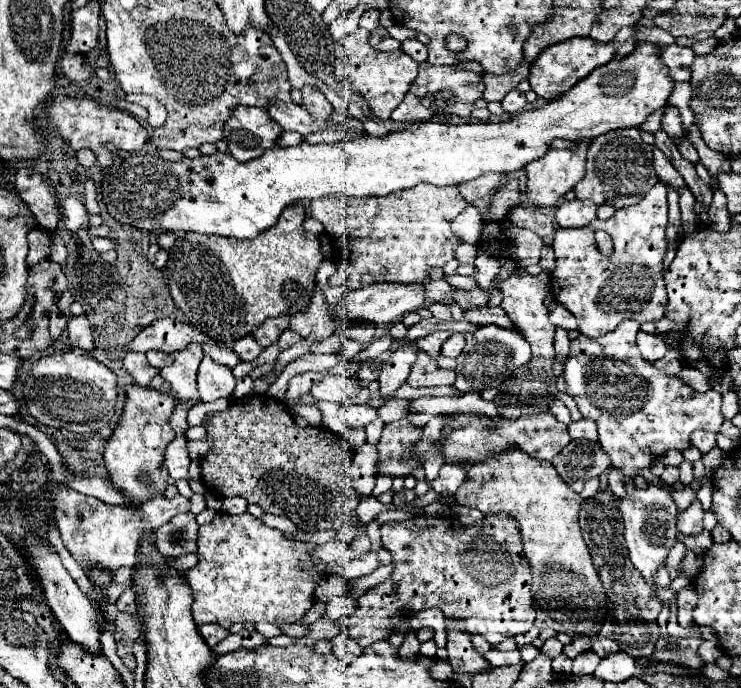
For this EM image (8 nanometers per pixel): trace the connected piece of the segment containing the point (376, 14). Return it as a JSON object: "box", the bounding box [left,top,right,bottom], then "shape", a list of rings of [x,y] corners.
{"box":[360,11,380,31],"shape":[[[366,11],[362,17],[360,17],[360,27],[362,29],[368,29],[368,31],[374,31],[378,27],[378,21],[380,21],[380,11]]]}

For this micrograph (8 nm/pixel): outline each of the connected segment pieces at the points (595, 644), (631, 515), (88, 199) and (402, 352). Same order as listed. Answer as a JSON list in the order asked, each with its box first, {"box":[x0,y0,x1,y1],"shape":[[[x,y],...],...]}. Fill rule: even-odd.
[{"box":[590,635,620,659],"shape":[[[596,635],[596,637],[590,637],[590,639],[592,639],[592,651],[594,651],[596,655],[600,655],[602,659],[608,657],[610,653],[620,651],[618,645],[616,645],[616,641],[612,641],[612,639],[608,639],[608,637],[600,637],[600,635]]]},{"box":[618,483,678,603],"shape":[[[648,483],[646,489],[636,489],[634,487],[626,495],[618,497],[618,509],[620,509],[620,519],[624,521],[624,539],[626,539],[626,547],[630,551],[630,559],[632,559],[634,567],[644,575],[646,583],[652,587],[652,591],[656,593],[656,597],[662,603],[668,603],[668,601],[676,599],[676,591],[656,589],[652,585],[652,575],[656,573],[656,567],[660,567],[664,563],[668,551],[676,543],[678,509],[676,509],[674,499],[664,489]]]},{"box":[85,178,100,215],"shape":[[[90,178],[86,180],[85,183],[85,206],[87,211],[91,215],[98,215],[100,213],[100,208],[97,202],[96,185],[94,181]]]},{"box":[378,345,416,399],"shape":[[[408,345],[400,347],[398,351],[392,353],[392,359],[388,365],[382,367],[380,371],[380,377],[378,377],[378,383],[380,383],[380,395],[382,399],[392,399],[394,397],[394,391],[406,383],[408,375],[410,375],[410,367],[416,359],[416,351]]]}]

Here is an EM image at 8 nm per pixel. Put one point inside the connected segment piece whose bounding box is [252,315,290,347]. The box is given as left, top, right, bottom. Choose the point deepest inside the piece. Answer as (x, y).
(269, 331)

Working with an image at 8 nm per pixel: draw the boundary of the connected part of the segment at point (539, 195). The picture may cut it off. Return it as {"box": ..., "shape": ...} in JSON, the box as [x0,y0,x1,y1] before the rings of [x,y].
{"box":[526,141,590,207],"shape":[[[576,141],[576,151],[572,149],[548,149],[544,157],[530,161],[526,165],[526,177],[528,177],[528,187],[526,187],[526,197],[528,201],[534,201],[540,207],[550,207],[556,205],[558,199],[564,197],[566,191],[570,191],[582,177],[584,177],[584,161],[586,161],[586,151],[588,151],[590,141]]]}

